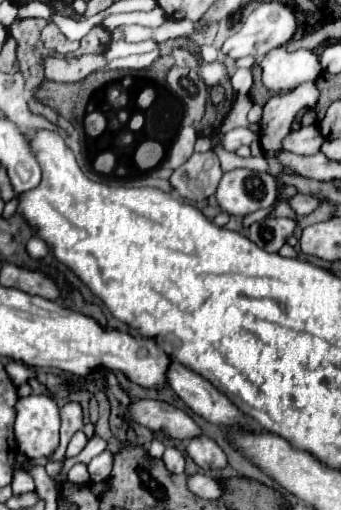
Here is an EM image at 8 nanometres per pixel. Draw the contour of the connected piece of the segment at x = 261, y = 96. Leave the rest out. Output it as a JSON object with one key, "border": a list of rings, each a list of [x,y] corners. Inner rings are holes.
{"border":[[[258,65],[252,67],[252,73],[254,73],[254,85],[252,85],[252,89],[250,89],[250,99],[252,99],[254,103],[258,103],[258,105],[264,105],[264,103],[274,95],[274,93],[262,85]]]}

